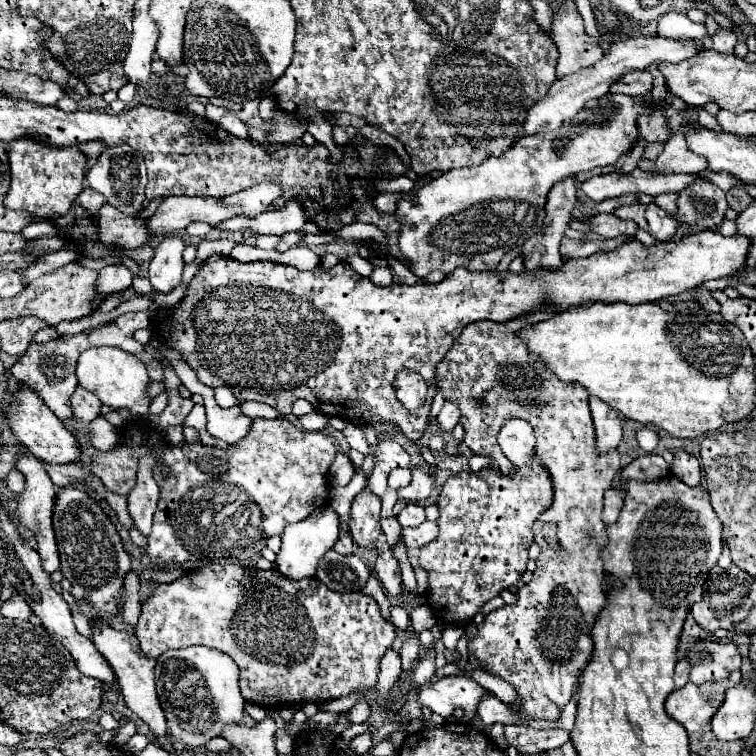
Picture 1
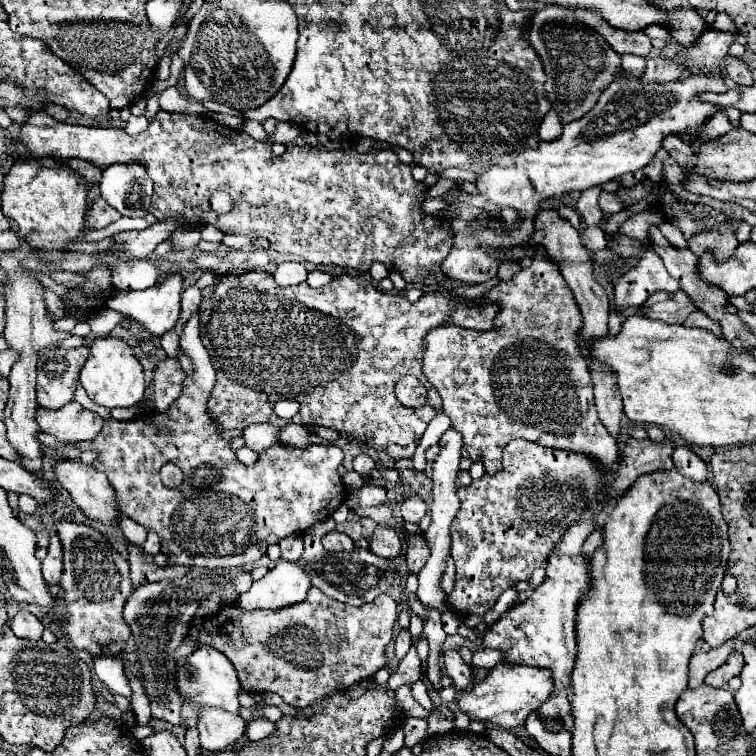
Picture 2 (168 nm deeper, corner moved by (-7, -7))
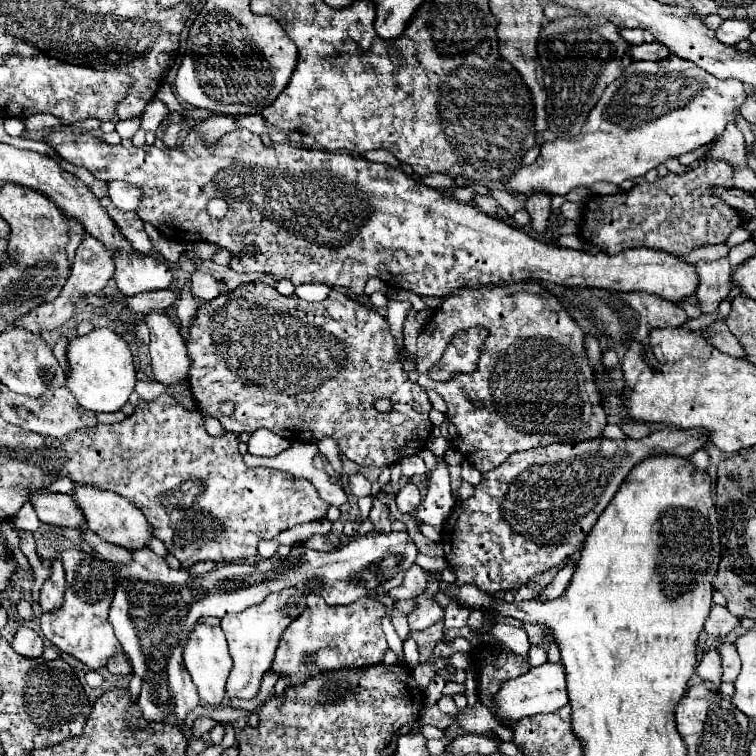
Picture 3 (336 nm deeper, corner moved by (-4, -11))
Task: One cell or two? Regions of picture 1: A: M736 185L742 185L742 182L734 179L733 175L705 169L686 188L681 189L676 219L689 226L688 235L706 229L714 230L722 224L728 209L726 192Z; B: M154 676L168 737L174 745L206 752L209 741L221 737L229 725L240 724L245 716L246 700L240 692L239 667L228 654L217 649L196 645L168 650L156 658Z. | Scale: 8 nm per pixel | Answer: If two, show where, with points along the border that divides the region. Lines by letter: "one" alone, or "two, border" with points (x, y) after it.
A: two, border (699, 176), (704, 176), (711, 180), (725, 193)
B: one

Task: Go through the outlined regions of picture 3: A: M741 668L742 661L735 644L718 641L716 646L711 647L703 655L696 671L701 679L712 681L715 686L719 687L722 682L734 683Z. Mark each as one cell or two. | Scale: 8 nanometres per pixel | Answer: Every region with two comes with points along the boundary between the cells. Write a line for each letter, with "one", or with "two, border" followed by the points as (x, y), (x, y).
A: two, border (716, 646), (721, 660), (721, 682)

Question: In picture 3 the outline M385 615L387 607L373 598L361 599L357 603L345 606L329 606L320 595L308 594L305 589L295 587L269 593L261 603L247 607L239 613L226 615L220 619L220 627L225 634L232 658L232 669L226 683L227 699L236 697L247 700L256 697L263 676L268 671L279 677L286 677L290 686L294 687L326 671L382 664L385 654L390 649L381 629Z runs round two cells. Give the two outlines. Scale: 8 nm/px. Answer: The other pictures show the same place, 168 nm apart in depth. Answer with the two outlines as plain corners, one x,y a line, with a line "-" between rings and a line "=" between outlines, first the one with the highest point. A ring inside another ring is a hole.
286,587
282,591
269,593
265,600
257,605
220,619
220,627
225,634
232,658
232,669
226,683
227,699
236,697
247,700
256,697
263,676
271,668
282,634
305,610
306,594
305,589
=
307,593
305,610
286,627
269,671
286,677
294,687
326,671
382,664
390,649
381,629
385,615
387,607
373,598
345,606
329,606
320,595

